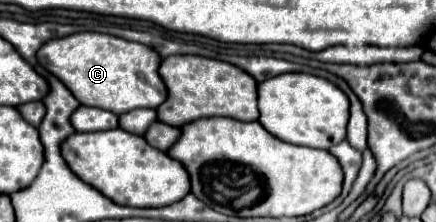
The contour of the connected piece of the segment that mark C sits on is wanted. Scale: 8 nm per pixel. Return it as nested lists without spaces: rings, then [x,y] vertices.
[[[85,31],[43,43],[37,59],[39,65],[53,73],[81,105],[107,109],[115,115],[137,107],[155,109],[167,97],[167,89],[157,73],[161,57],[141,43]]]

